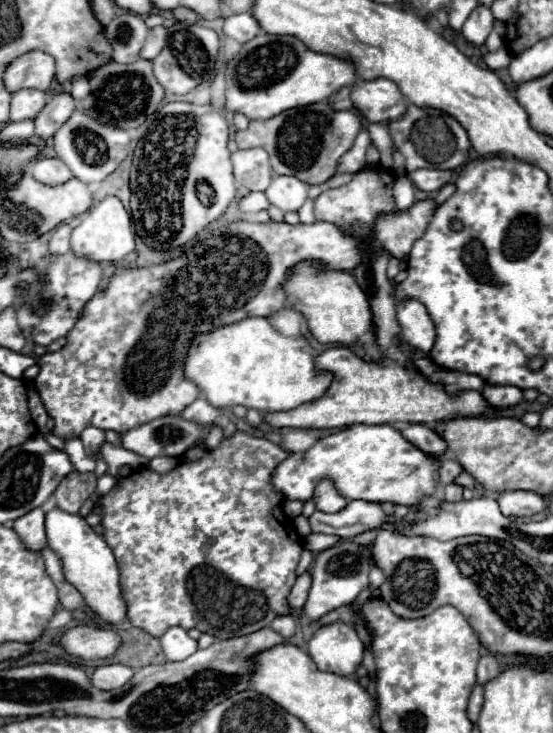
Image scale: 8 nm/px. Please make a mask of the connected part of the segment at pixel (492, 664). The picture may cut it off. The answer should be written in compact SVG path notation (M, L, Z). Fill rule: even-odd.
M483 654L481 660L479 660L479 666L477 666L477 682L481 686L485 686L491 678L497 678L499 672L501 670L499 670L495 654Z

